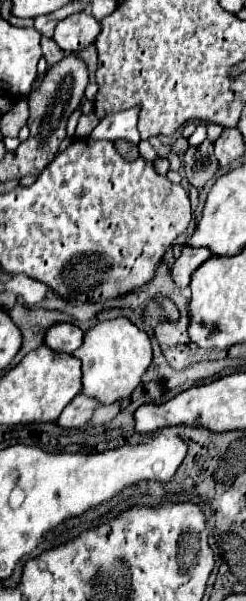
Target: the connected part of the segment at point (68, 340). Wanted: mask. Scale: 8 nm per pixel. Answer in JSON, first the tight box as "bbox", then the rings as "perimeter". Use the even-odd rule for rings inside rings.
{"bbox":[44,323,84,353],"perimeter":[[[58,323],[46,331],[44,343],[52,351],[72,353],[82,345],[82,337],[84,337],[84,333],[80,331],[80,327],[76,327],[72,323]]]}

